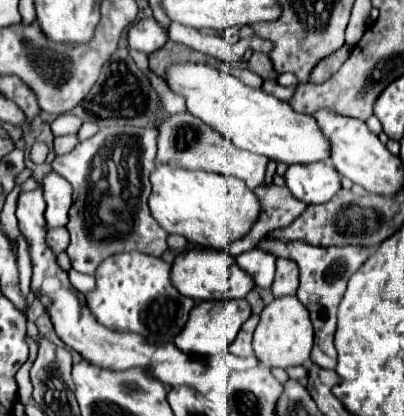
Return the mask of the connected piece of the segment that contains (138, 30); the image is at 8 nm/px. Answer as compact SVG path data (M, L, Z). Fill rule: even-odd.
M146 17L130 25L128 29L128 43L136 51L154 53L168 41L168 31L154 19Z

